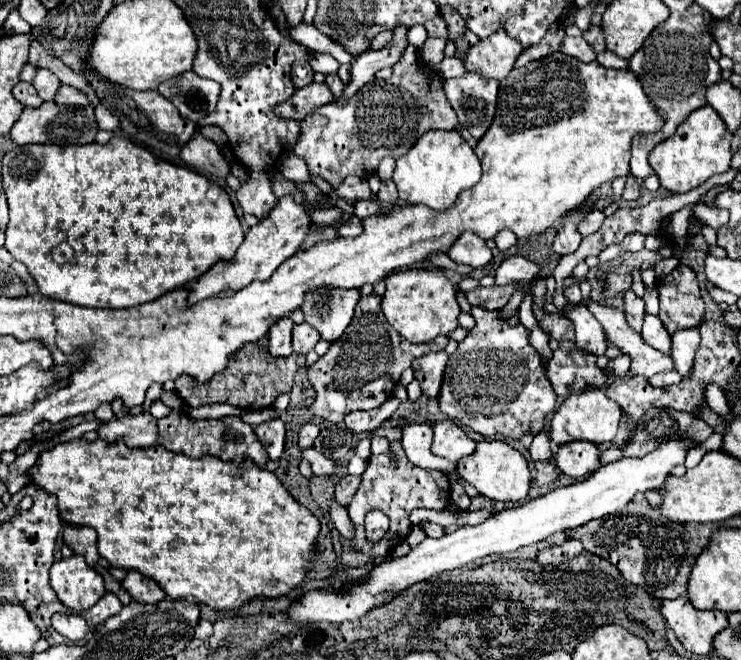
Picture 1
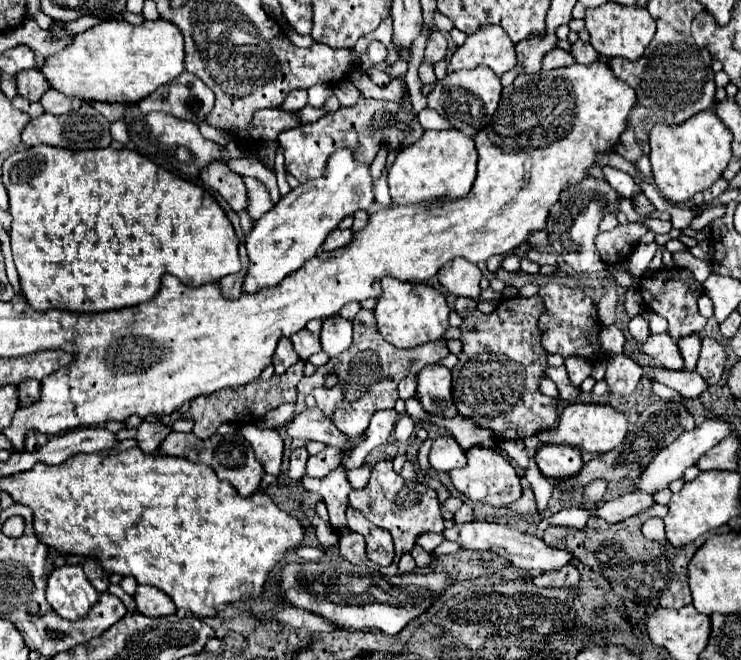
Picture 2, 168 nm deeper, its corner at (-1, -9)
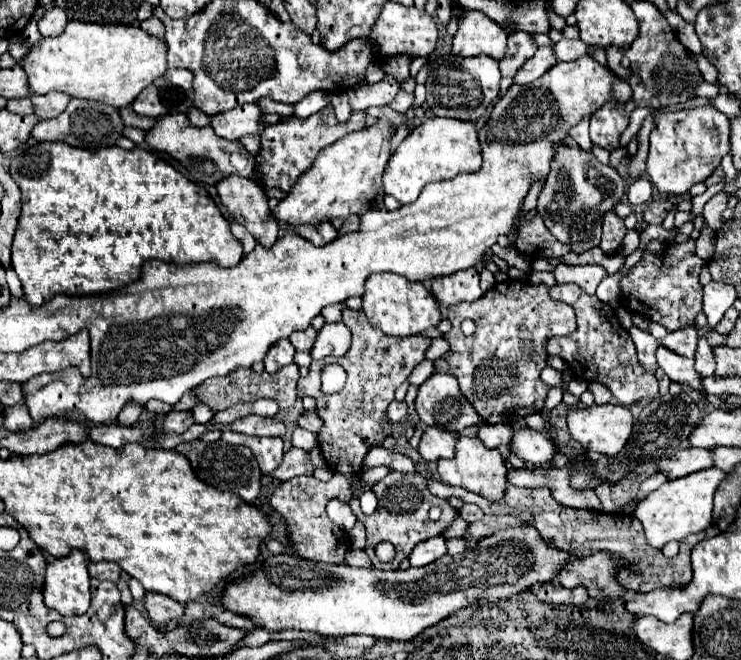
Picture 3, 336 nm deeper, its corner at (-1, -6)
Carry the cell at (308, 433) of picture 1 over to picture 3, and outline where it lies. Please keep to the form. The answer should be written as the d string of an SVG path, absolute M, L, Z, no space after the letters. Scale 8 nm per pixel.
M291 447L279 469L275 469L275 473L271 473L273 479L279 479L279 481L287 481L291 477L299 477L299 475L311 475L313 473L313 465L311 465L311 459L309 459L309 453L303 451L303 449L295 449Z

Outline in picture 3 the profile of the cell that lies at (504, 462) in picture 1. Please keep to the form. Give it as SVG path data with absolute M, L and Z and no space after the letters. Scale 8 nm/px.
M457 437L455 441L455 457L451 459L439 459L437 471L443 483L463 487L467 491L473 491L489 501L499 501L507 489L507 467L503 463L503 457L497 449L487 449L479 437Z

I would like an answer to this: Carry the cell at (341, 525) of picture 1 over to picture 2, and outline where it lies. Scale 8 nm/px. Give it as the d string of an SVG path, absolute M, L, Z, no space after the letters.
M339 466L331 470L323 478L309 478L303 476L305 490L319 492L319 496L325 500L329 510L329 522L335 530L341 530L347 526L345 522L345 508L347 508L347 496L353 490L347 480L347 468Z

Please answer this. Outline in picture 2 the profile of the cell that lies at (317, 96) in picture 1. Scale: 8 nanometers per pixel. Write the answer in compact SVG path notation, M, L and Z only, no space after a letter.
M267 108L267 110L255 112L253 124L251 124L251 136L257 140L275 142L281 132L291 130L295 126L299 126L297 112L287 112L283 108Z

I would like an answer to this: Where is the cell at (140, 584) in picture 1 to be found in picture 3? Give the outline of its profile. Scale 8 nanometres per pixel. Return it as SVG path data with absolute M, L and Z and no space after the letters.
M151 591L145 595L145 607L147 607L149 619L155 625L165 625L171 619L179 619L185 611L185 605L179 605L177 601L171 601L171 597L163 597Z

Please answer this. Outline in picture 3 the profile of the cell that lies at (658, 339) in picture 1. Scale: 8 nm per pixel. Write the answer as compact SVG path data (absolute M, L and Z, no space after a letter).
M659 347L657 349L657 361L659 361L659 367L665 371L665 375L669 379L683 383L683 385L689 385L693 391L705 395L703 385L701 385L701 377L699 377L699 373L695 373L691 359L675 355L675 353Z

